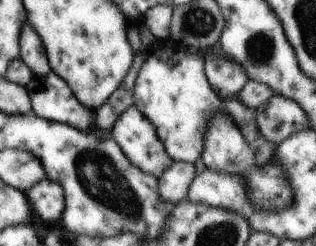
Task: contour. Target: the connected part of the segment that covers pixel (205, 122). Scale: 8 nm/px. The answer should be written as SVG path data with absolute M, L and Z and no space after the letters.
M168 51L164 57L148 52L135 83L133 98L134 105L152 122L174 162L195 164L203 156L211 119L217 111L228 115L223 101L207 80L202 57L190 51Z

